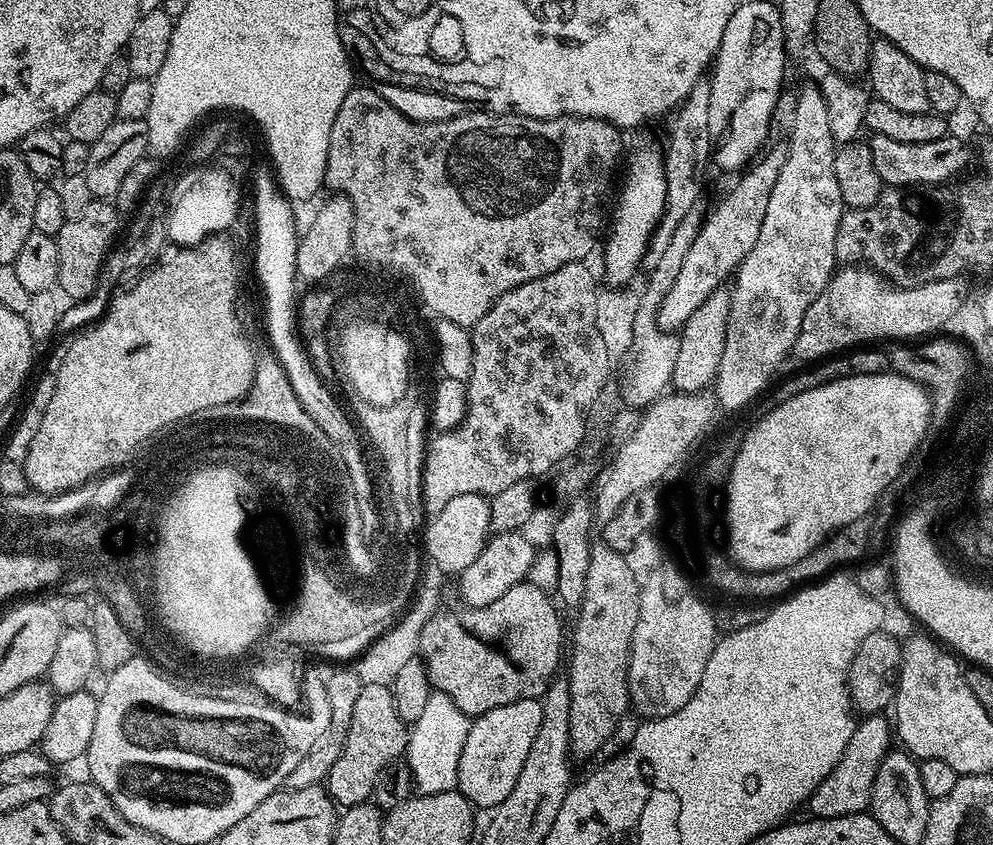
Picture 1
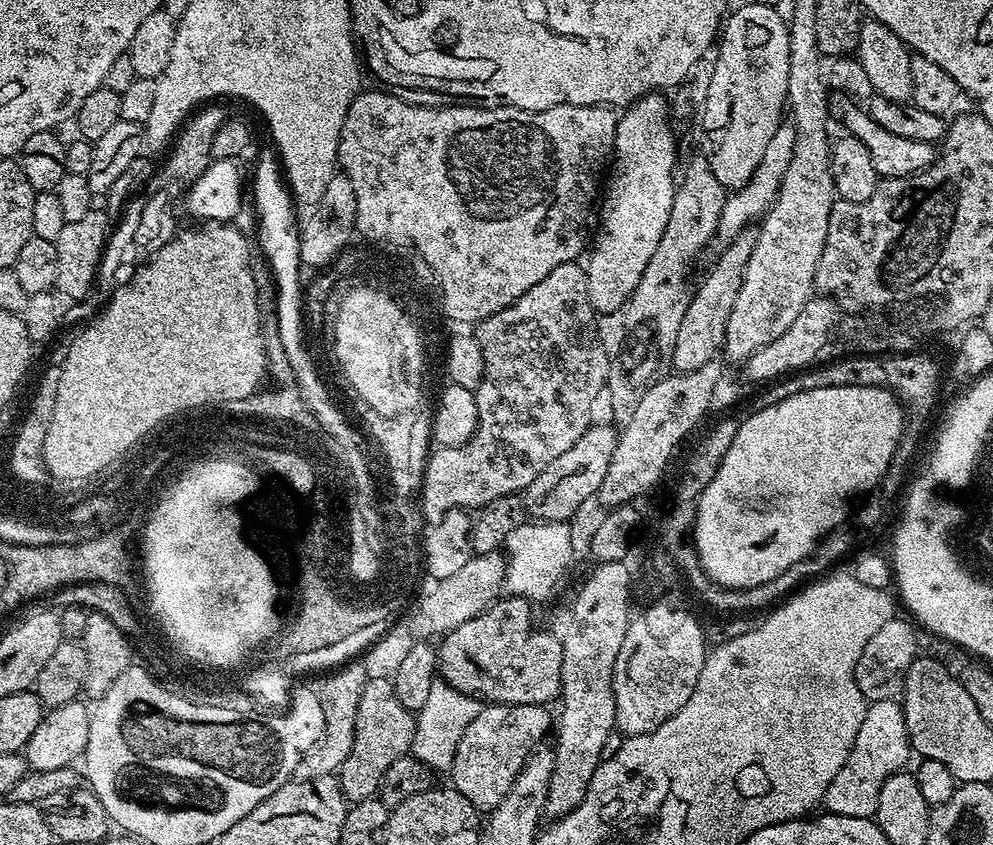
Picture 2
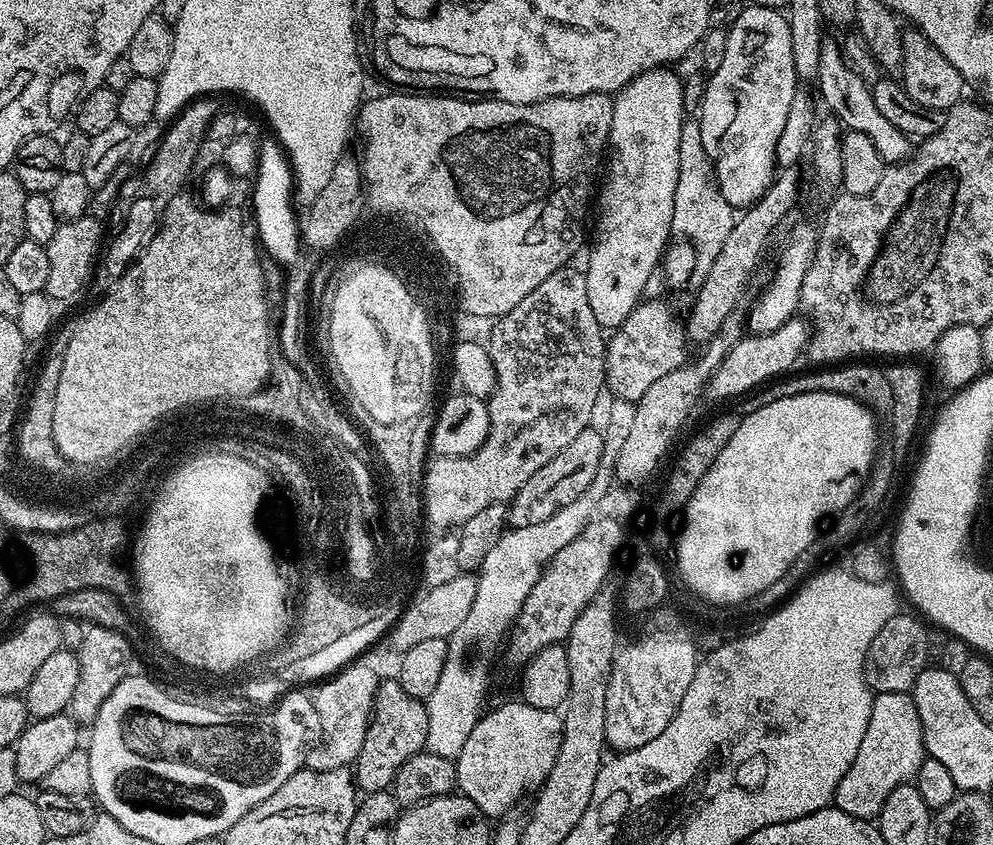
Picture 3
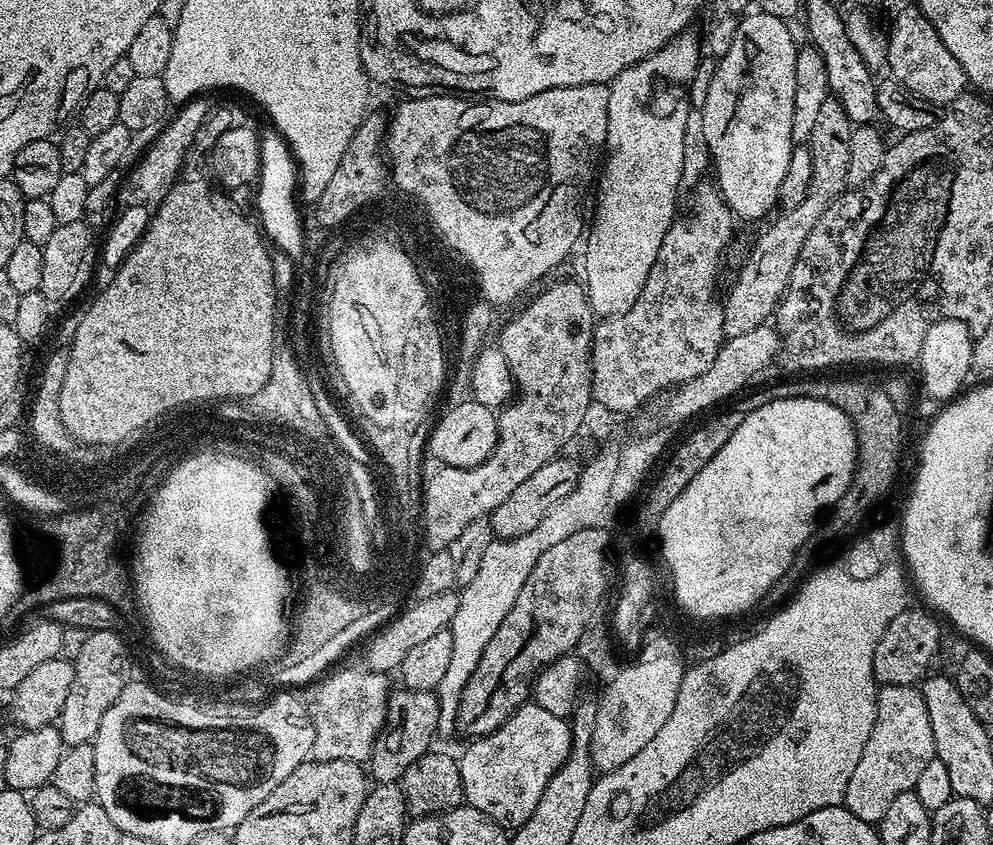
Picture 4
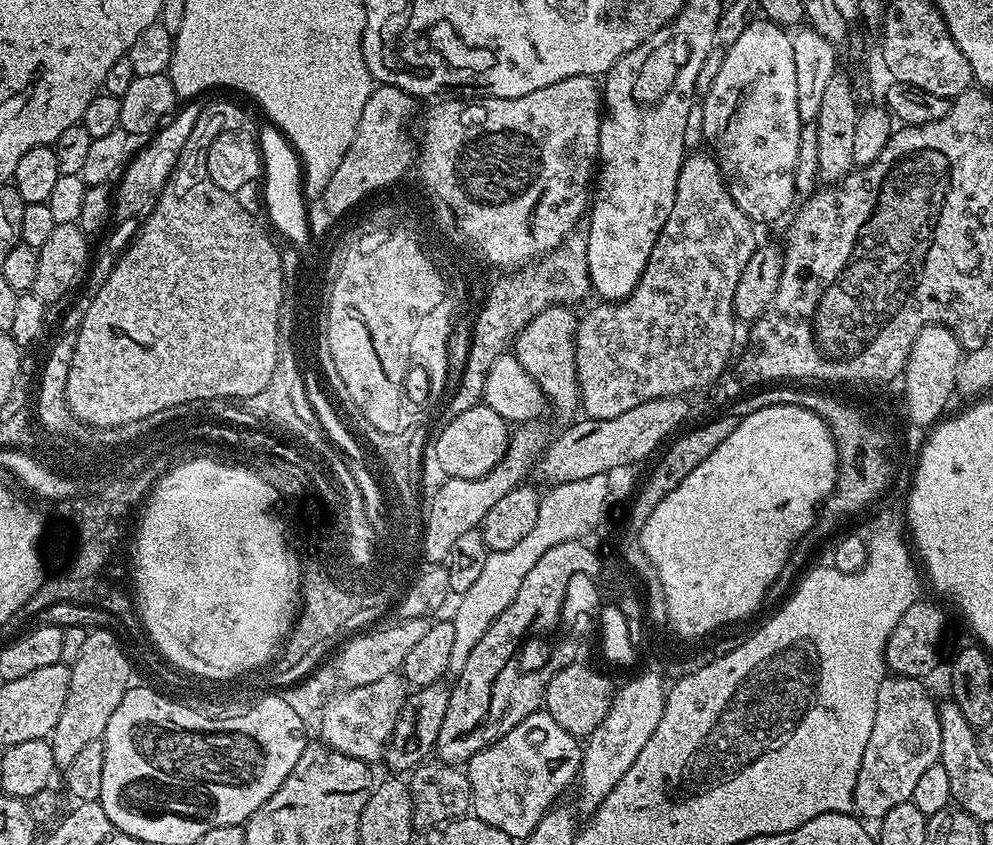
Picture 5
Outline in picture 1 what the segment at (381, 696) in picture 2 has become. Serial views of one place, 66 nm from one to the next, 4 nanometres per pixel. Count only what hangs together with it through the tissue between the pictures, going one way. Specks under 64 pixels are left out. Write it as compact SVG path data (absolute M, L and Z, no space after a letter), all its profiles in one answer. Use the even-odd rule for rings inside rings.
M363 683L358 699L354 702L350 730L347 731L342 754L328 771L324 783L325 791L333 803L347 808L367 801L371 797L378 774L407 751L409 731L409 727L394 710L391 687Z

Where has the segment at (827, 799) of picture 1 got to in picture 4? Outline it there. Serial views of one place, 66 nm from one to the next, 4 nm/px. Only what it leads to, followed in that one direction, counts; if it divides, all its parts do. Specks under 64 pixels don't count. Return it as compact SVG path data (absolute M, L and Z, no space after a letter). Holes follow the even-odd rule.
M886 684L877 691L874 730L862 746L858 766L850 772L843 807L873 826L890 810L890 802L898 794L915 789L918 777L931 760L936 759L934 730L930 730L930 714L926 714L923 691L916 684Z

